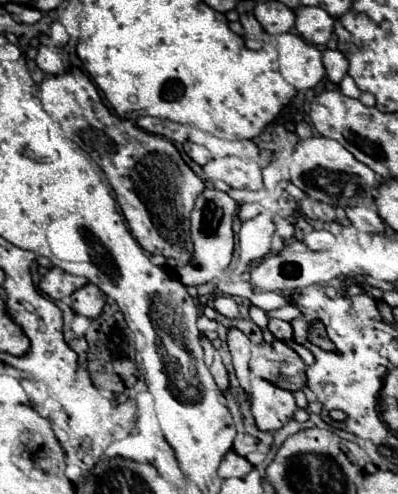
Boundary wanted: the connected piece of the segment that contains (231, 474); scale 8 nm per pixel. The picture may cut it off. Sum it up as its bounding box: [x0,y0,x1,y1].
[217,450,253,478]

